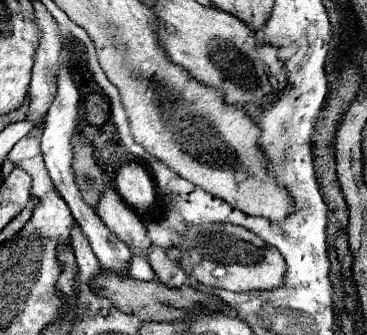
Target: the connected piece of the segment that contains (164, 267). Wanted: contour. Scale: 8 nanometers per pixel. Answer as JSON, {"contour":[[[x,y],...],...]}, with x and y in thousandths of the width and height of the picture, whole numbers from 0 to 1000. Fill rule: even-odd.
{"contour":[[[420,740],[414,758],[403,764],[431,836],[452,854],[496,854],[507,836],[507,812],[490,800],[490,788],[480,776],[469,776],[458,764],[458,752],[447,740]]]}

